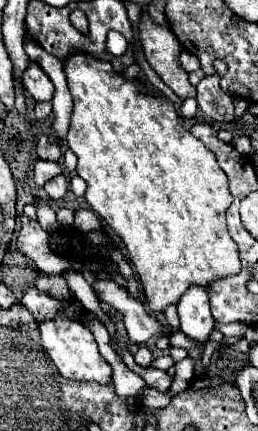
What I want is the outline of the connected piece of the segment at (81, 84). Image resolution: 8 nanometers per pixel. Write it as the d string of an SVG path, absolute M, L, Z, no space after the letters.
M74 51L74 53L70 53L64 59L64 73L66 73L66 79L68 79L70 93L74 97L72 123L70 123L70 131L66 135L66 143L68 143L68 147L78 157L76 173L82 179L86 179L86 183L88 183L88 189L86 189L86 195L84 197L90 203L90 207L122 237L122 241L124 241L124 245L128 249L130 261L134 265L134 271L138 273L138 277L142 281L142 287L144 287L144 293L146 293L146 301L148 301L150 311L164 311L166 305L178 303L178 299L182 297L182 293L190 285L208 285L208 283L212 283L212 281L216 281L220 277L238 273L240 267L242 267L240 265L240 259L238 259L238 247L232 241L232 237L228 235L226 219L224 219L224 213L226 213L226 209L232 203L232 195L228 191L228 179L226 179L224 171L218 167L216 155L210 149L206 149L202 141L198 141L190 131L186 131L180 125L180 115L176 113L174 105L166 97L162 97L158 91L154 91L150 87L144 87L138 79L128 79L122 73L116 73L110 61L100 61L100 59L92 57L90 53L84 53L84 51Z

